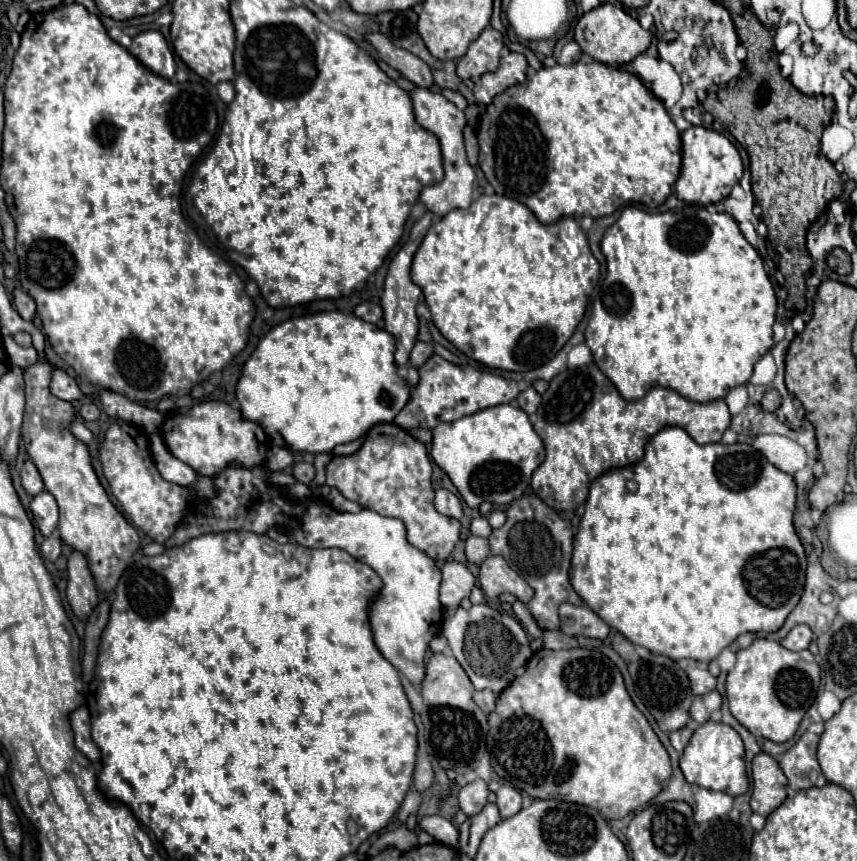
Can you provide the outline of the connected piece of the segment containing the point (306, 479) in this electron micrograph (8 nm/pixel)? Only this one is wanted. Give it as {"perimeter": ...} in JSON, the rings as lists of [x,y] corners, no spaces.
{"perimeter":[[[296,463],[292,467],[292,477],[298,481],[298,483],[304,483],[304,485],[312,485],[312,475],[314,475],[314,465],[312,463]]]}

